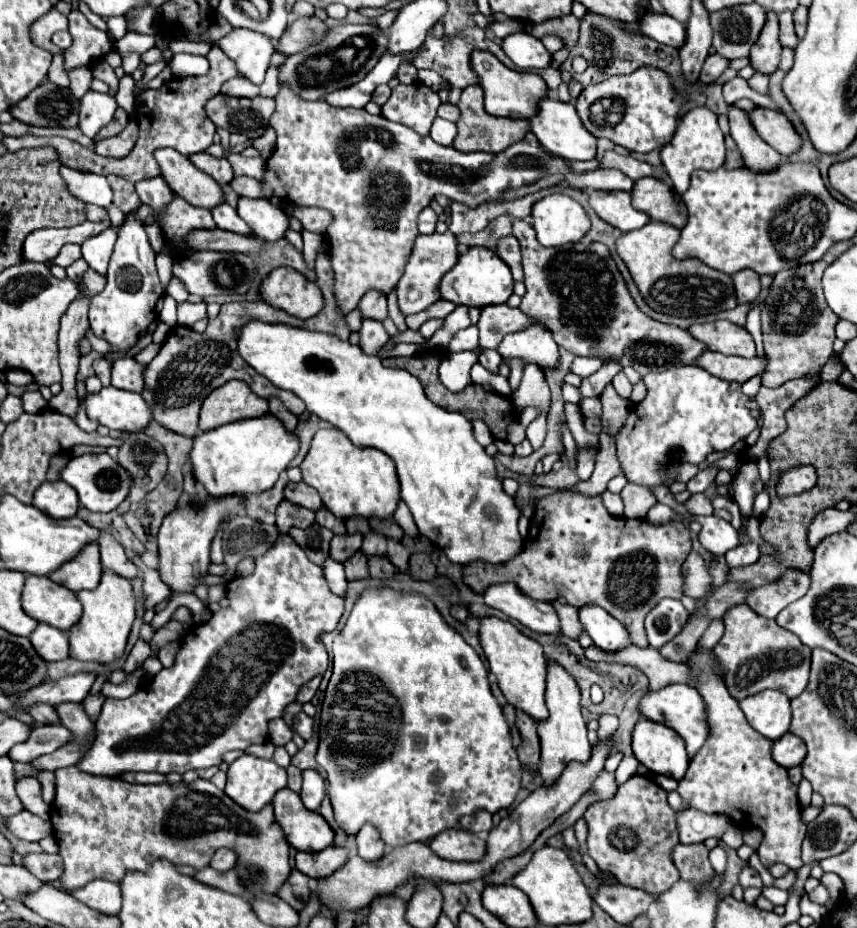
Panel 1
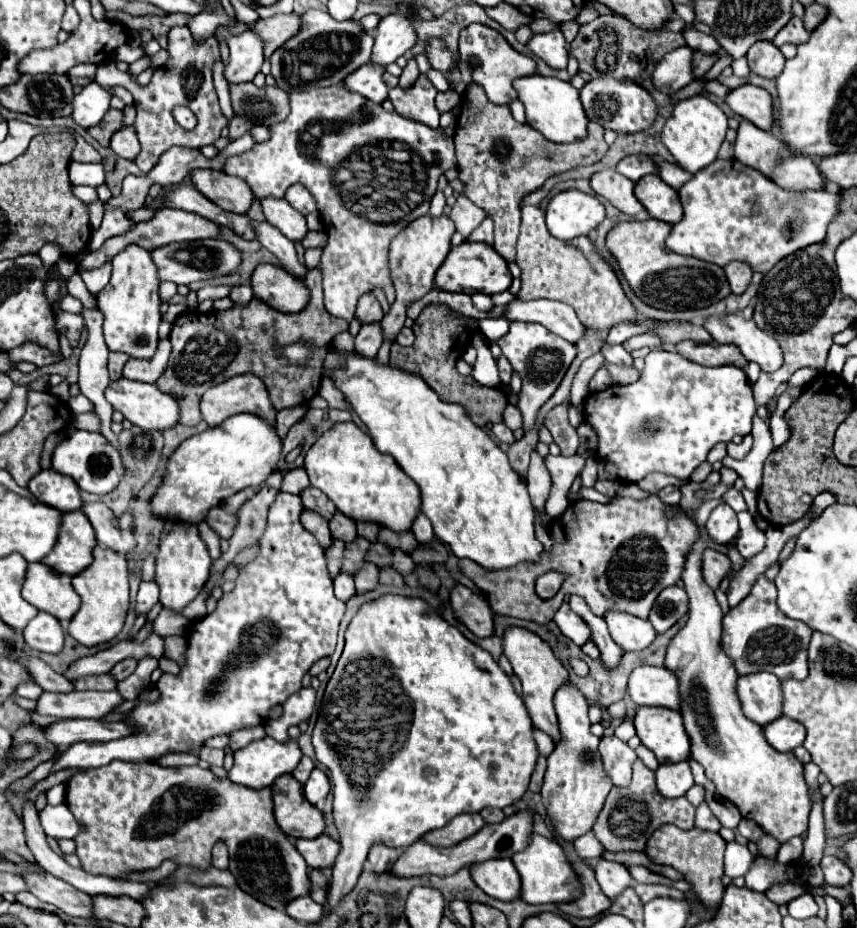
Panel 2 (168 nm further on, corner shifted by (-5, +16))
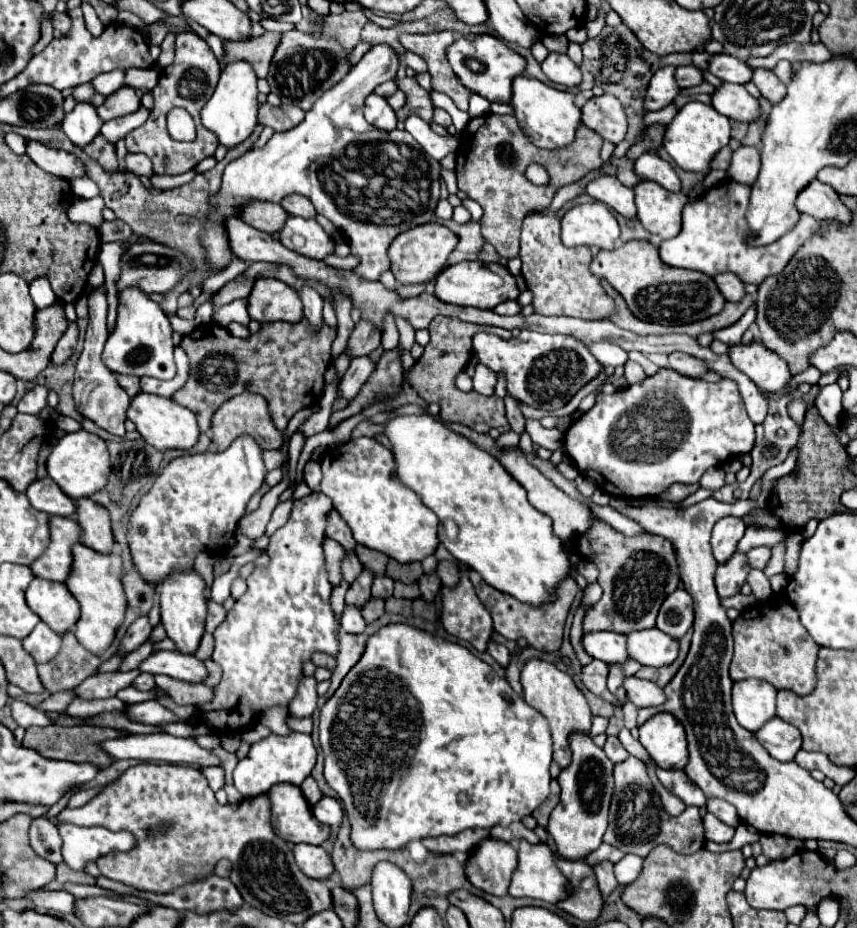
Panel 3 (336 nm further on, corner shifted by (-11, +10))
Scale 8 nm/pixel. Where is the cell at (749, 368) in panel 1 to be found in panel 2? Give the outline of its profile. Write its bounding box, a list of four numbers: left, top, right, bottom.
[672,340,748,368]

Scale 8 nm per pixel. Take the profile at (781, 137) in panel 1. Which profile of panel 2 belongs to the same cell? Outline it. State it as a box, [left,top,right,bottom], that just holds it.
[726,84,774,130]

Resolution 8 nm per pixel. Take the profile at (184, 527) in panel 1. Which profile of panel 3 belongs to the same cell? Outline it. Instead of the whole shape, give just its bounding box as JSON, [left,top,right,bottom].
[160,572,206,654]

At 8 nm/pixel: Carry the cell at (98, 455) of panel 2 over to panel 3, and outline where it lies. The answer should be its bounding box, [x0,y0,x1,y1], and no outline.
[46,430,110,500]

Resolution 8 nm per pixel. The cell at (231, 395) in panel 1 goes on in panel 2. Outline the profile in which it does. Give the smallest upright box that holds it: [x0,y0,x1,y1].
[200,374,276,426]

